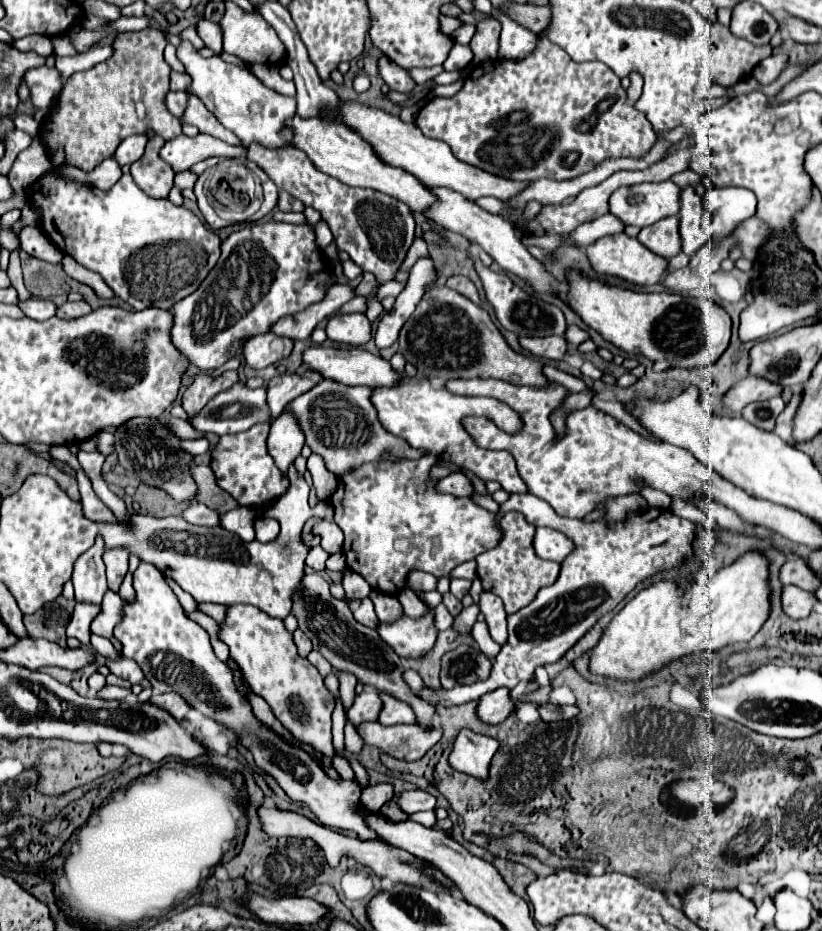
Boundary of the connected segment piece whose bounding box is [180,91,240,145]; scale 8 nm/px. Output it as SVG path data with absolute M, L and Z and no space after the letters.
M186 91L188 101L186 101L186 109L184 115L180 117L182 125L196 125L200 129L200 133L208 133L216 139L222 139L226 143L232 145L240 145L240 141L234 137L234 133L230 133L226 127L222 127L222 123L218 123L218 119L206 109L206 105L190 91Z

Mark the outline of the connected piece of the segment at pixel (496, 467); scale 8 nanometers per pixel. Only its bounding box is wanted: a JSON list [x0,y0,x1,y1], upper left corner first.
[372,377,526,493]

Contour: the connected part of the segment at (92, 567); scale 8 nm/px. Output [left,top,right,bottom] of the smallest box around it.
[72,537,108,605]

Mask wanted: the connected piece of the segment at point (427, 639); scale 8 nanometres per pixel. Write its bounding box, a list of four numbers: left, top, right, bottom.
[378,609,438,657]

